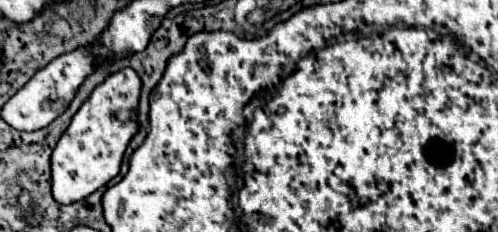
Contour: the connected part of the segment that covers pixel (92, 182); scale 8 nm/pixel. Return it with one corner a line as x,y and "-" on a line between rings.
124,68
96,86
90,98
74,114
70,126
52,152
52,194
60,204
84,200
98,188
106,186
120,172
124,152
138,126
132,120
118,120
116,112
134,112
138,108
140,90
142,86
138,74
132,68

